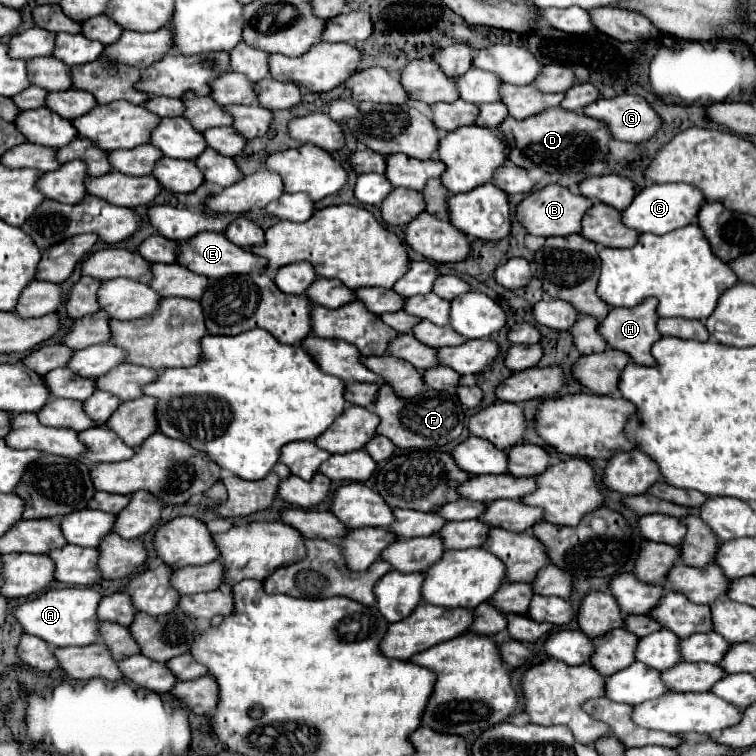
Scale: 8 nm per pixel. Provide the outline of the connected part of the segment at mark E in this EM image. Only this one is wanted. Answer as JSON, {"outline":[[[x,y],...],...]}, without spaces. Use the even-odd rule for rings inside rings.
{"outline":[[[196,234],[190,242],[178,242],[178,264],[188,266],[188,270],[208,276],[208,278],[224,278],[230,274],[250,274],[254,270],[264,272],[268,268],[266,258],[256,256],[244,248],[232,244],[224,234]]]}

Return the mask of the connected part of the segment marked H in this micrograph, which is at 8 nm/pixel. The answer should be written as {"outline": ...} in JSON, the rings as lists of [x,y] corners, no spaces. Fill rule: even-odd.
{"outline":[[[646,298],[642,304],[634,306],[634,308],[612,308],[606,316],[606,320],[602,320],[600,324],[600,334],[606,338],[606,342],[614,348],[614,350],[622,350],[626,354],[630,354],[630,358],[636,364],[642,366],[656,366],[656,360],[650,352],[652,344],[658,342],[658,338],[662,338],[662,334],[656,328],[658,322],[658,314],[656,314],[656,306],[658,306],[658,298]]]}

